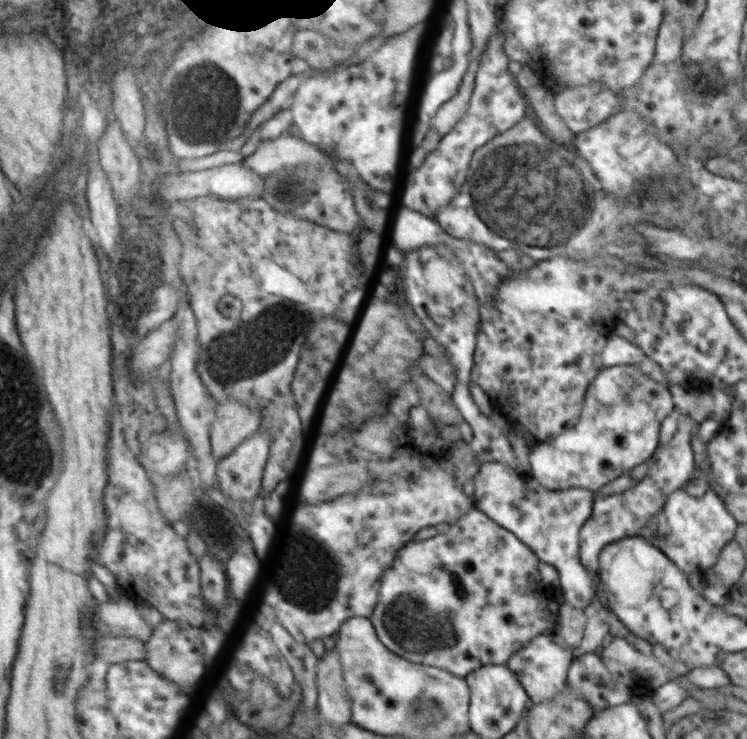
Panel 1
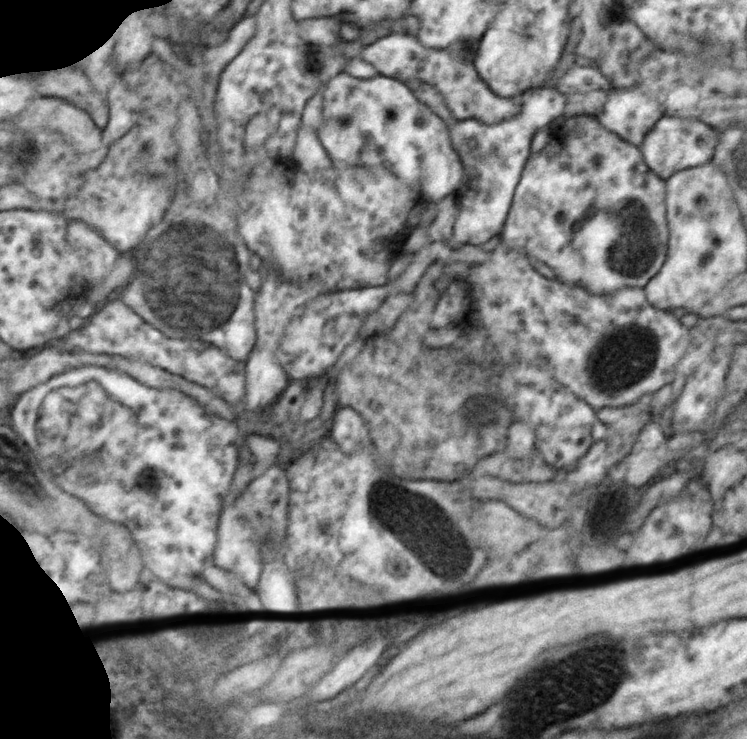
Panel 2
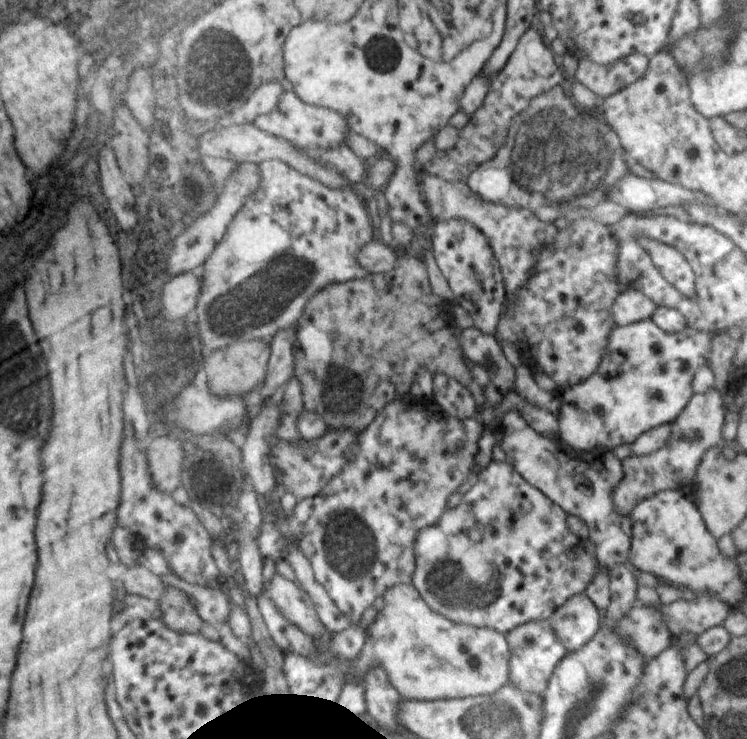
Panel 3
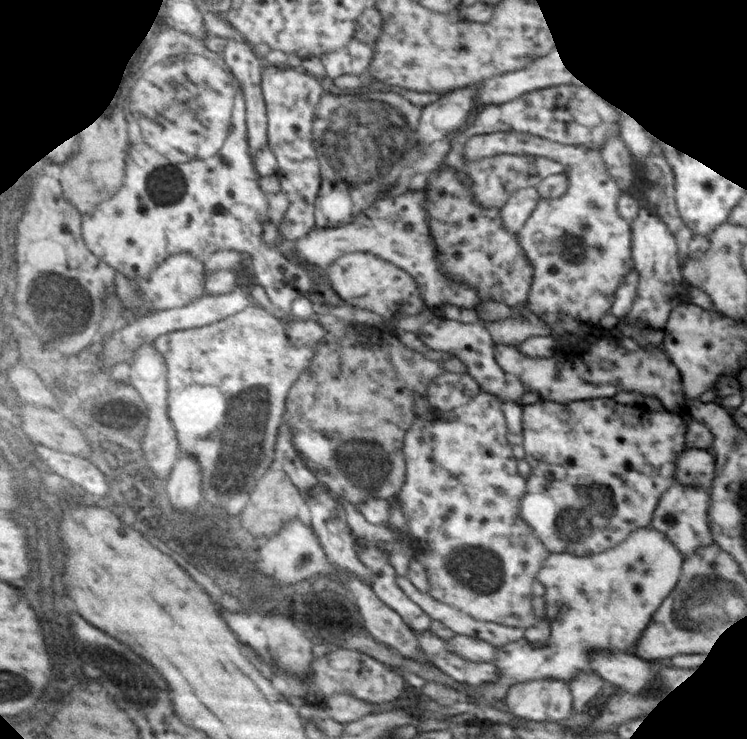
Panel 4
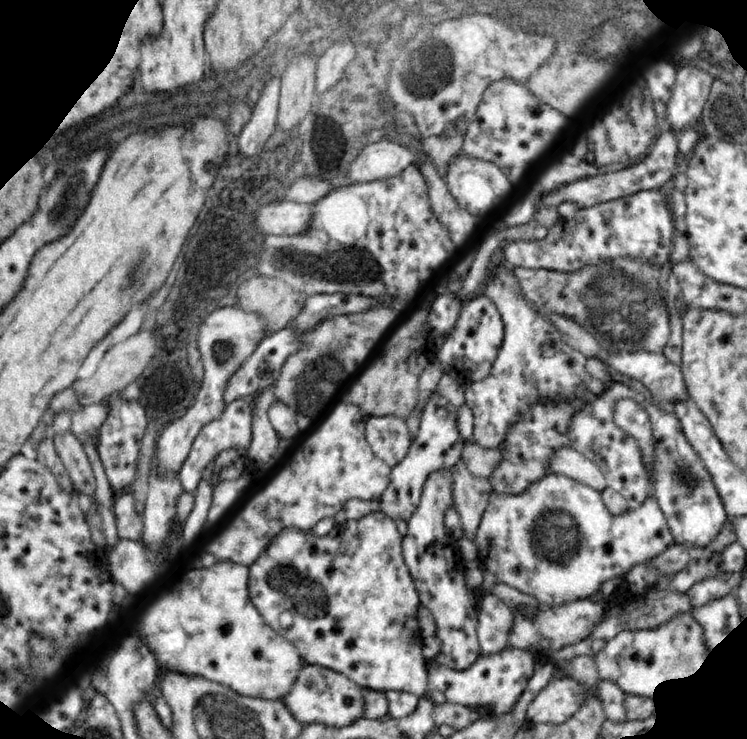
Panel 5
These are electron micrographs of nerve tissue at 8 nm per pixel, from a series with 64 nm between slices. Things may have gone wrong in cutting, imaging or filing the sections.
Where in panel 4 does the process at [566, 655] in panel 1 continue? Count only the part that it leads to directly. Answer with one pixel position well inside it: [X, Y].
[697, 466]

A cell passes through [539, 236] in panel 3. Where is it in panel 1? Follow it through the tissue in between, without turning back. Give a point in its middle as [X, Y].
[408, 228]

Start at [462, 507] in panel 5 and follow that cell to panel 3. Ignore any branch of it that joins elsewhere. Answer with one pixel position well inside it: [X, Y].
[527, 388]

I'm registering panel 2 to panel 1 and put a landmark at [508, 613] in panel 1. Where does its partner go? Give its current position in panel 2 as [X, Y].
[591, 163]

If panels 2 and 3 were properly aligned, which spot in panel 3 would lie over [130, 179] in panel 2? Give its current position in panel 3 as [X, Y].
[670, 127]

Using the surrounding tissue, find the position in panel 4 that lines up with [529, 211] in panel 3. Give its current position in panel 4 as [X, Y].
[383, 199]

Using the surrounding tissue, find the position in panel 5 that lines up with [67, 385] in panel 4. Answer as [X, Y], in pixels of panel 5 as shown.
[350, 90]

